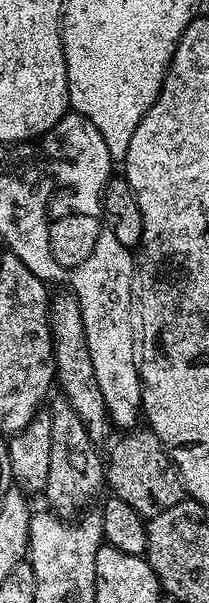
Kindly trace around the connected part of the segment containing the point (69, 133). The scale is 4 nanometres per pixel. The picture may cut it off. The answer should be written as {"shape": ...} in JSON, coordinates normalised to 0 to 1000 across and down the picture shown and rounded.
{"shape":[[[344,181],[321,182],[316,191],[287,194],[287,201],[249,207],[249,214],[230,214],[230,221],[187,224],[153,257],[182,264],[211,260],[211,280],[268,284],[249,297],[268,297],[268,307],[287,307],[287,313],[335,317],[344,343],[440,353],[440,333],[411,330],[488,333],[488,317],[536,294],[536,265],[517,240],[498,240],[498,227],[478,227],[478,214],[459,214],[459,207],[440,207],[440,201],[421,201],[421,194],[397,191],[354,197],[364,189]]]}

